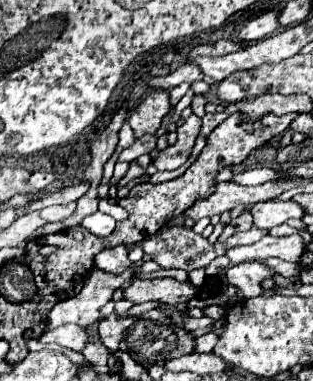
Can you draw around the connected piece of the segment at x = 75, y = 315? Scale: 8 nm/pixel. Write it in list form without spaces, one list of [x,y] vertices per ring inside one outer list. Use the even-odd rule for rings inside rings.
[[[95,269],[91,273],[91,281],[85,283],[79,295],[71,299],[59,301],[47,315],[47,329],[55,329],[59,325],[75,323],[79,327],[91,327],[101,321],[101,307],[113,297],[113,291],[123,287],[123,283],[131,279],[131,269],[121,275],[105,273]]]

